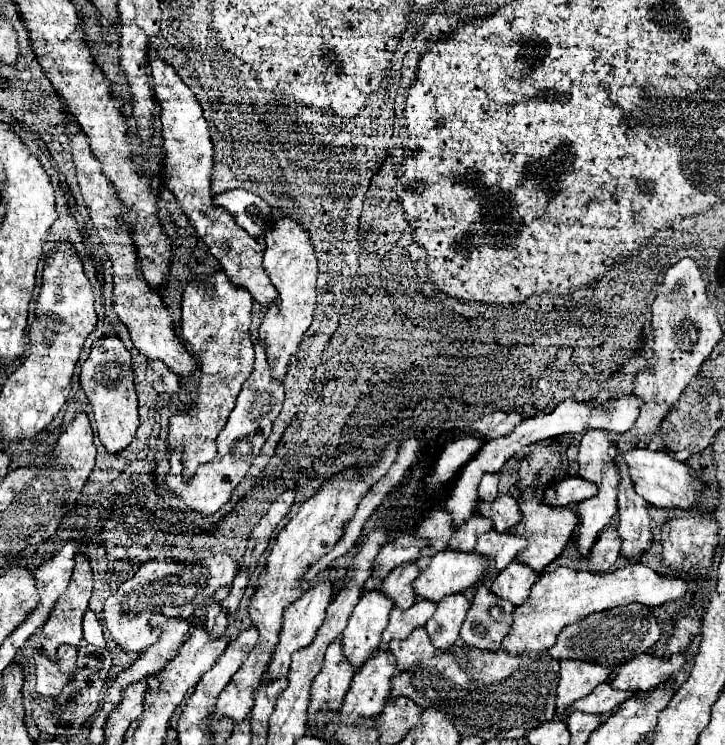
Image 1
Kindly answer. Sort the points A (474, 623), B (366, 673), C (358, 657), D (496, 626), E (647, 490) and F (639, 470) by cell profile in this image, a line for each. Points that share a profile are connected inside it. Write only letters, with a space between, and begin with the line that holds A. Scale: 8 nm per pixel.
A D
B
C
E F

